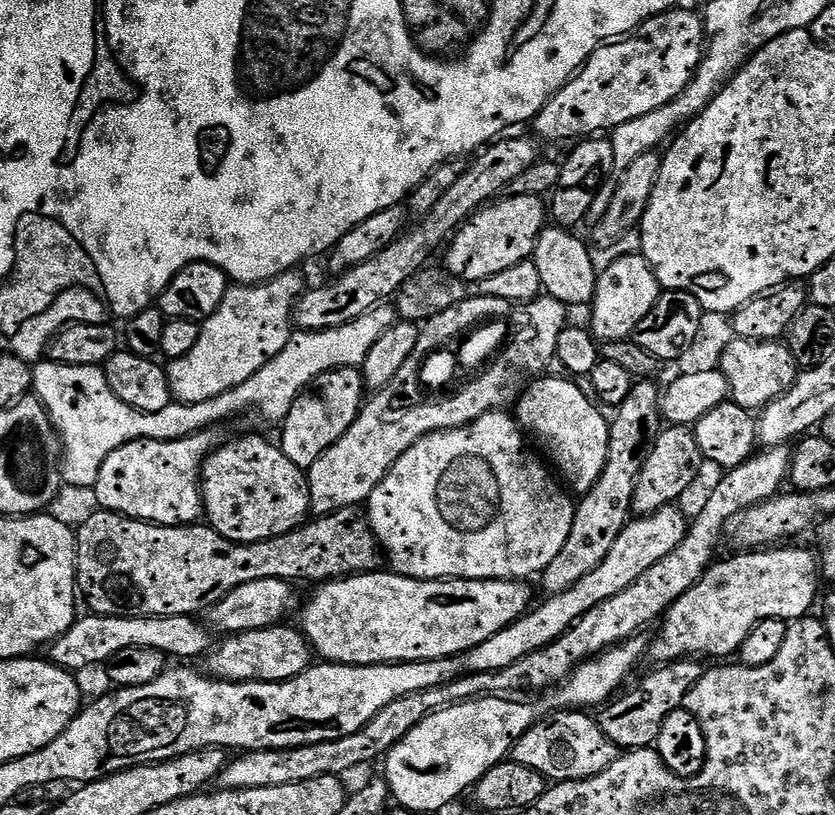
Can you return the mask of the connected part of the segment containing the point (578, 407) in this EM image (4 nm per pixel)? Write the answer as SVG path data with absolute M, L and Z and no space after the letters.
M547 376L531 381L525 388L523 396L515 405L514 419L529 437L532 435L536 439L537 446L556 463L555 471L562 480L564 475L563 483L573 493L583 494L595 486L606 466L610 424L606 416L604 420L603 414L599 412L601 409L592 400L593 405L588 401L589 393L584 393L578 385L571 384L576 382Z

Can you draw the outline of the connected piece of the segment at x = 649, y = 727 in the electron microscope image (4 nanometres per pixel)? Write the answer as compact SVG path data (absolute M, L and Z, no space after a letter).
M685 658L653 667L653 672L637 688L605 703L599 709L598 723L606 738L610 738L610 742L620 750L652 748L662 730L662 722L687 701L690 690L703 678L706 668L700 663L699 659Z

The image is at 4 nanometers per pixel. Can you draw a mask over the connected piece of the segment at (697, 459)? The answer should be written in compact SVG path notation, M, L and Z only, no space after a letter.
M668 426L665 432L661 431L655 437L654 443L651 445L650 451L644 457L644 465L636 479L634 486L634 494L632 495L632 512L637 517L643 518L656 512L660 508L666 508L677 503L676 499L691 486L696 480L696 475L700 472L700 467L705 467L706 461L700 447L696 441L695 431L688 426Z

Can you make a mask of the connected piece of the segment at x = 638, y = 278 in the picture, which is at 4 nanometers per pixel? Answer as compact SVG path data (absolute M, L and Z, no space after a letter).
M643 255L624 256L616 260L608 269L601 271L596 277L596 294L590 301L592 308L592 324L590 331L597 341L611 342L613 340L627 340L633 330L650 314L656 299L662 291L656 275Z

